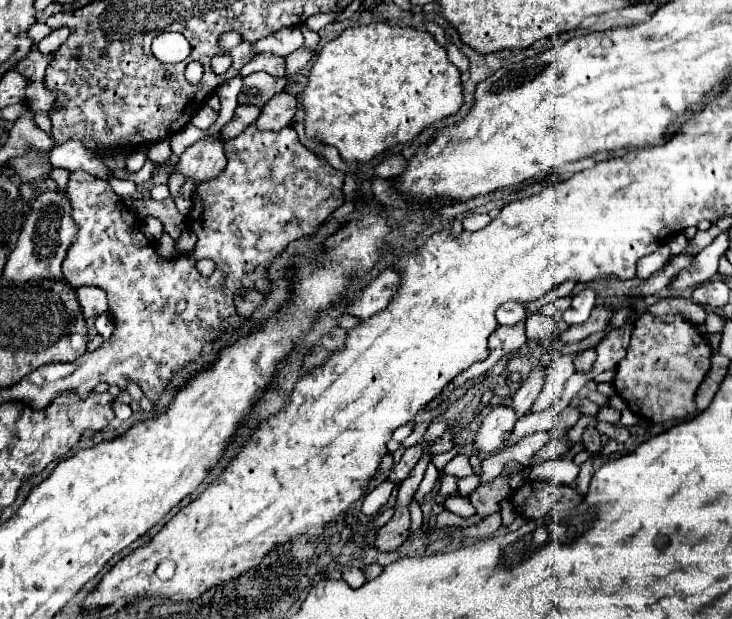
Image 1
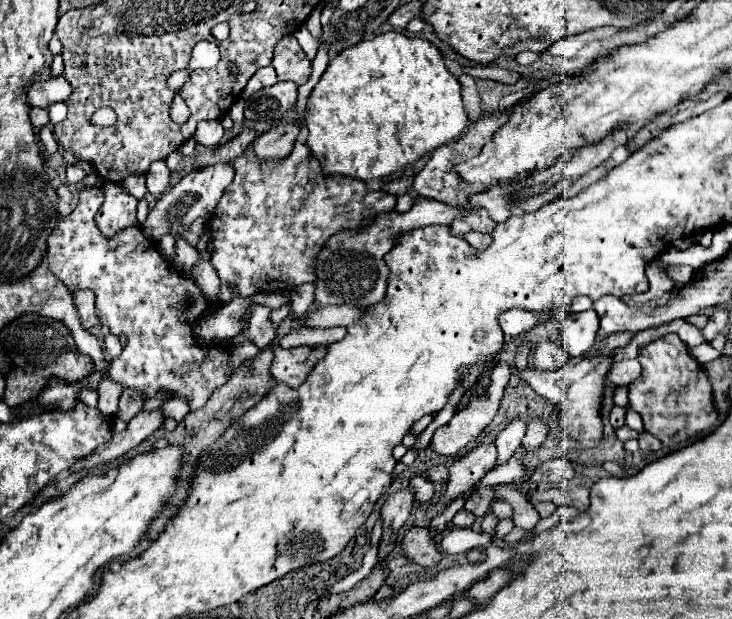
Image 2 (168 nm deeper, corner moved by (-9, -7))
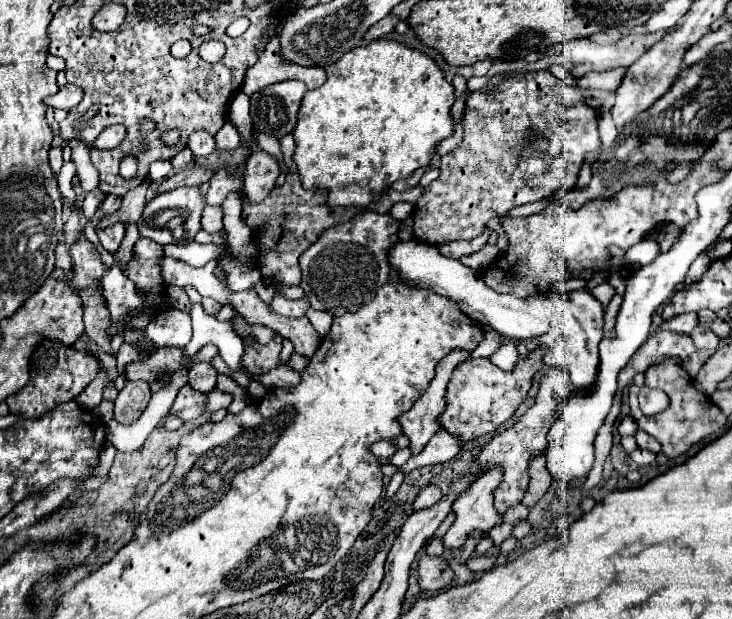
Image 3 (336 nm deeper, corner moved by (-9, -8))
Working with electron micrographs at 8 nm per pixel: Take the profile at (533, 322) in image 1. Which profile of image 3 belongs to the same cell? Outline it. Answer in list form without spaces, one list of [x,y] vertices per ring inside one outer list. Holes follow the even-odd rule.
[[[550,367],[544,377],[540,379],[540,389],[536,395],[536,403],[522,415],[522,419],[512,425],[508,431],[496,435],[480,453],[478,461],[482,469],[488,465],[502,465],[504,467],[504,479],[500,487],[494,491],[494,507],[498,513],[504,513],[508,507],[518,505],[524,497],[524,491],[528,487],[528,459],[534,453],[542,453],[546,449],[546,435],[548,427],[552,427],[552,419],[556,419],[556,407],[568,397],[570,393],[570,375],[562,367]]]

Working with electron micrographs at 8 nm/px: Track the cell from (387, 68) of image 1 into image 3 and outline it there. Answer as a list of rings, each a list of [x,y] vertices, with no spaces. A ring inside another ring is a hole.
[[[376,39],[366,47],[348,51],[342,59],[332,63],[326,73],[328,81],[308,91],[302,99],[294,127],[294,163],[302,187],[328,189],[330,205],[364,207],[372,203],[384,187],[424,167],[434,155],[434,147],[454,133],[454,87],[444,79],[438,63],[418,49],[410,49],[392,39]]]

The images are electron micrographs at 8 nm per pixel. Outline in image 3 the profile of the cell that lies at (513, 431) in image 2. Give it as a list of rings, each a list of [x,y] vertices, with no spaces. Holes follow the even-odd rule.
[[[500,465],[488,467],[486,473],[480,475],[476,483],[464,495],[460,495],[460,499],[456,499],[452,505],[456,521],[442,539],[448,549],[460,547],[474,529],[488,533],[494,525],[502,523],[500,513],[492,505],[492,491],[500,485],[502,473],[504,471]]]

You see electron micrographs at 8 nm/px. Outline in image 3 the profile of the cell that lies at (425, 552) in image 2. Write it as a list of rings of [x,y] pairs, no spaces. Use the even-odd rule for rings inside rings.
[[[424,553],[418,559],[418,577],[420,577],[422,591],[436,593],[436,591],[444,589],[452,581],[454,573],[452,573],[450,565],[446,563],[446,559],[432,557],[432,555]]]

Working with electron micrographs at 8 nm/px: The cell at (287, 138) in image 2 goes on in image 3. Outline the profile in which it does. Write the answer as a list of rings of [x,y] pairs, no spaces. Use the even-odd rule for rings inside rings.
[[[258,149],[246,159],[244,169],[244,195],[252,201],[262,201],[276,185],[280,175],[280,163],[266,151]]]

